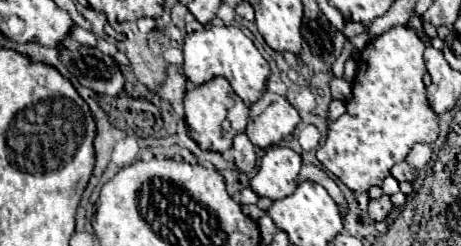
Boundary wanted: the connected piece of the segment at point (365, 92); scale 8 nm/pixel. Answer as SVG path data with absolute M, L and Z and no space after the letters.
M406 26L390 28L376 40L368 42L356 60L356 78L352 82L352 96L346 100L346 114L331 122L326 142L318 148L316 158L326 170L330 170L342 184L352 192L368 192L372 186L382 186L382 180L390 176L390 168L402 162L414 144L434 144L438 138L438 114L428 106L426 86L422 76L426 74L424 66L424 48L426 44L416 36L414 30Z

